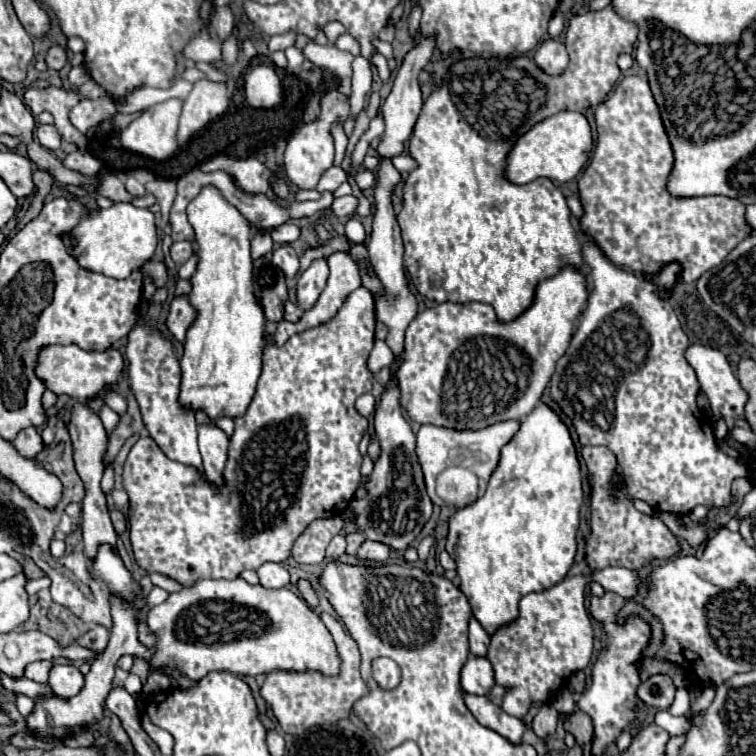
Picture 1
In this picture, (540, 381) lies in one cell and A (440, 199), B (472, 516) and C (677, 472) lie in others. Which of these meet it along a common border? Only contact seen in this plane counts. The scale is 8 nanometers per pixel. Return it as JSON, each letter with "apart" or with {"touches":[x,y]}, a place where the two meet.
{"A":{"touches":[494,308]},"B":{"touches":[530,412]},"C":{"touches":[575,325]}}

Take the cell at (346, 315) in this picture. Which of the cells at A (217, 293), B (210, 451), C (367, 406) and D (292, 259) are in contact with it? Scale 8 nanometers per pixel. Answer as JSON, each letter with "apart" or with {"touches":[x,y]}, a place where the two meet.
{"A":{"touches":[256,383]},"B":{"touches":[222,470]},"C":{"touches":[355,404]},"D":"apart"}

